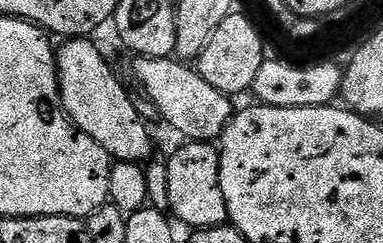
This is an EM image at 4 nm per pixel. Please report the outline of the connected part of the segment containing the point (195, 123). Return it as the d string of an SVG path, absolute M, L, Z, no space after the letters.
M135 58L134 79L139 83L141 94L153 101L161 115L163 124L175 127L186 141L214 141L236 114L231 96L222 95L220 89L212 89L204 77L198 75L193 66L177 58Z

